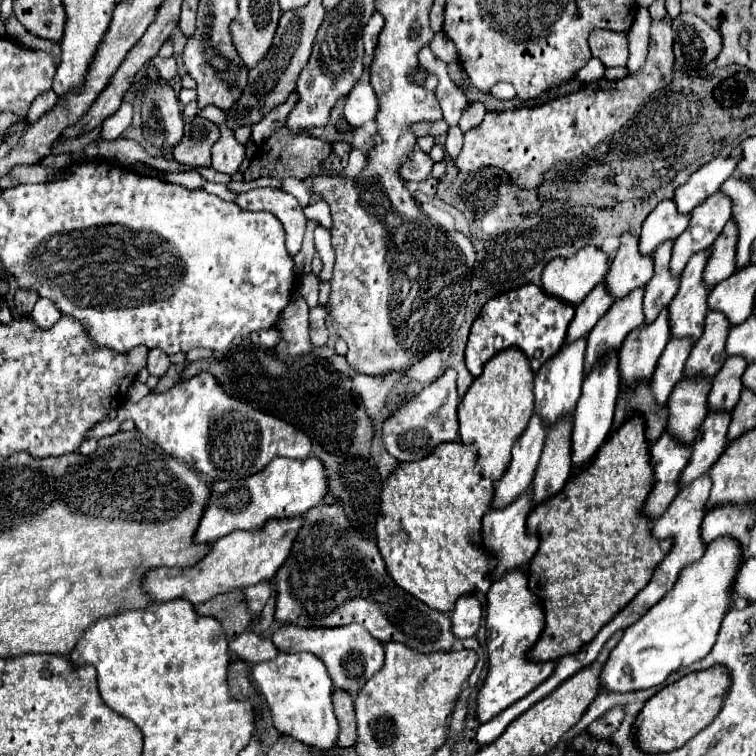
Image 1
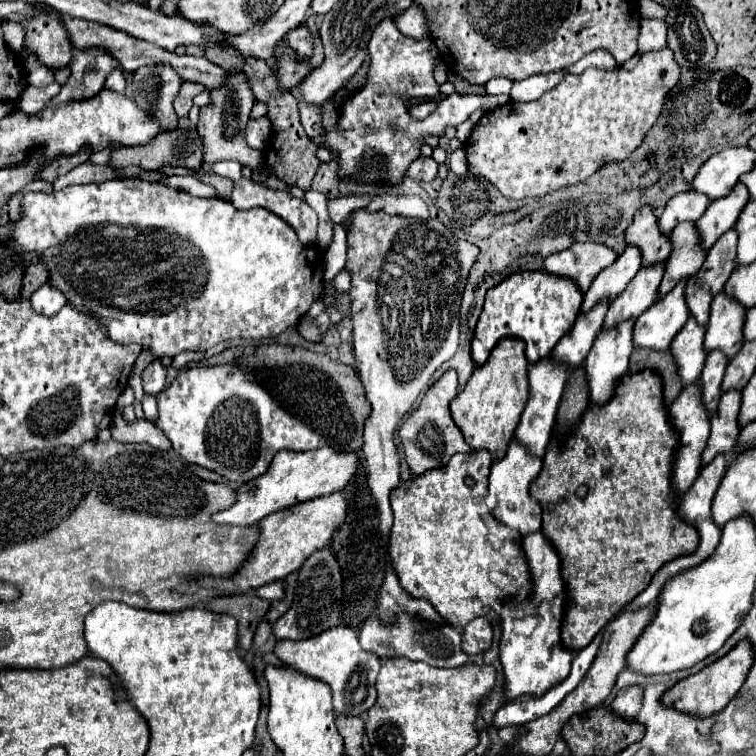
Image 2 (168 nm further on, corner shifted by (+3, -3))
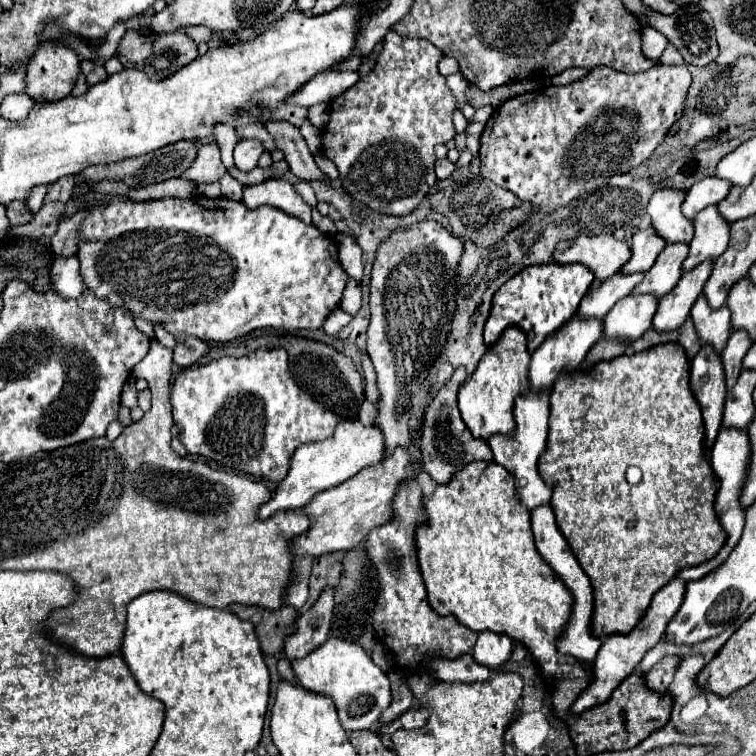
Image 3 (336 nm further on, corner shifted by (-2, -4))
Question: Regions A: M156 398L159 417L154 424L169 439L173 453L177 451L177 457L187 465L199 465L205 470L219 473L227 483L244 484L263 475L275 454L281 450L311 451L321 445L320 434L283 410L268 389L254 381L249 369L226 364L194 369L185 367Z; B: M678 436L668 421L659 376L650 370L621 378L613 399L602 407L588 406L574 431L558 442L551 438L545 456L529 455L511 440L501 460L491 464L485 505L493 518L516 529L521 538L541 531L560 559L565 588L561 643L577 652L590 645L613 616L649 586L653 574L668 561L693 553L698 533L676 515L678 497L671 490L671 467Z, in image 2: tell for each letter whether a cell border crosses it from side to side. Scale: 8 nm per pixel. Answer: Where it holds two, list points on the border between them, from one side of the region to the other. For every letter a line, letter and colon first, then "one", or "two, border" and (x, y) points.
A: one
B: two, border (542, 458), (541, 468), (529, 485), (530, 494), (540, 506), (541, 530)

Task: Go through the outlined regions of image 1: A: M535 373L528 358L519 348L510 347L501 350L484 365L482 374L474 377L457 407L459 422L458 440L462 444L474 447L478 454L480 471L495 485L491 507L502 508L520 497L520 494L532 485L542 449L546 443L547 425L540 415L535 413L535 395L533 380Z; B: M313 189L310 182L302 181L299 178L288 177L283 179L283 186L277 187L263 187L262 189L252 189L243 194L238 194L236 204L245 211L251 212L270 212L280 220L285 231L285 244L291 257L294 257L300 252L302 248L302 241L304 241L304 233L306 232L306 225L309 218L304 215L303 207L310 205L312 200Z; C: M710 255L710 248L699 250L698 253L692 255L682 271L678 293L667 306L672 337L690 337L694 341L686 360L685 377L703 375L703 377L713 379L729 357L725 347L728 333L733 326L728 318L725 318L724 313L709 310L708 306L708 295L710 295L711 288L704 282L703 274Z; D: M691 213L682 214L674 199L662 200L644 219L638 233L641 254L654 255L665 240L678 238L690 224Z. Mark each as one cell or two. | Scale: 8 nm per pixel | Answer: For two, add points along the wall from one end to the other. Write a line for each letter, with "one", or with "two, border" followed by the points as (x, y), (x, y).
A: two, border (534, 412), (530, 416), (525, 428), (511, 445), (510, 461), (507, 468), (494, 484)
B: two, border (280, 188), (291, 193), (303, 206)
C: two, border (709, 310), (704, 318), (703, 329), (694, 341)
D: one

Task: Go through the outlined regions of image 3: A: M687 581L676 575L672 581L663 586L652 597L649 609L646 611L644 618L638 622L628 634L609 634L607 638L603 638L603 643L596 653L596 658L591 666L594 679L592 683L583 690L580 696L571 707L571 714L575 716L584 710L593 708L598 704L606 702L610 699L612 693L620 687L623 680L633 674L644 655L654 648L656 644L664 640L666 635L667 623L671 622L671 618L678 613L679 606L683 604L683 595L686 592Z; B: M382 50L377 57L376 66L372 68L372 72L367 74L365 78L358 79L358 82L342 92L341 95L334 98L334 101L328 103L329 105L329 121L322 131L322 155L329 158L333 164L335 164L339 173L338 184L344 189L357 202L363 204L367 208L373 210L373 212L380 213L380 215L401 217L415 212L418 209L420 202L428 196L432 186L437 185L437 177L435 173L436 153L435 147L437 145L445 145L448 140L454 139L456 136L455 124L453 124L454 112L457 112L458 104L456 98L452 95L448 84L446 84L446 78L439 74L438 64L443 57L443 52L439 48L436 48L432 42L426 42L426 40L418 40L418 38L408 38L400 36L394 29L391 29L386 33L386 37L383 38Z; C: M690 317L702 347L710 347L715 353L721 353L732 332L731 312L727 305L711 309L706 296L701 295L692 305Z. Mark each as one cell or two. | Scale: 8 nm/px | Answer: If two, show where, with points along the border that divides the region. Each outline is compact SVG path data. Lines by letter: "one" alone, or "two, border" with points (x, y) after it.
A: one
B: one
C: one

